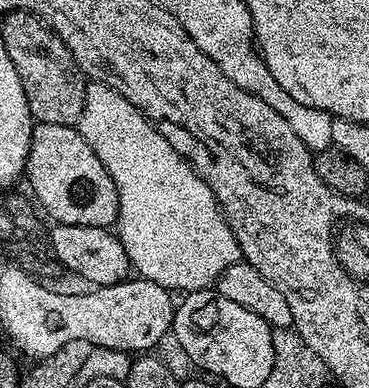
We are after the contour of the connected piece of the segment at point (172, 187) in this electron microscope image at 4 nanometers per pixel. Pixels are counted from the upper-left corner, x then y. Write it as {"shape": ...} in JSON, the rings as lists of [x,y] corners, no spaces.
{"shape":[[[89,80],[86,87],[86,103],[78,122],[82,139],[90,143],[94,155],[102,159],[114,187],[118,187],[118,215],[114,232],[120,238],[122,247],[130,259],[133,270],[147,281],[153,281],[169,291],[184,289],[210,289],[216,281],[236,261],[241,260],[240,248],[228,226],[228,220],[220,211],[220,204],[190,162],[156,130],[156,126],[130,99],[118,95],[100,81]]]}

